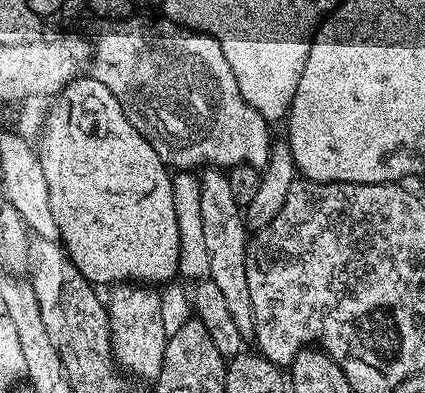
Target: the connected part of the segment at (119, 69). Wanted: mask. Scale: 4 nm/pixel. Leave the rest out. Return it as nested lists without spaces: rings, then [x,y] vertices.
[[[132,16],[114,28],[103,28],[107,30],[93,38],[90,77],[105,84],[105,88],[117,96],[117,104],[121,104],[129,124],[145,136],[153,152],[157,152],[168,168],[187,172],[195,168],[191,166],[266,166],[273,145],[271,134],[267,131],[268,119],[261,117],[241,96],[237,76],[233,76],[233,68],[229,68],[229,60],[225,60],[221,44],[213,36],[189,30],[178,22],[162,21],[142,22],[138,16]]]

